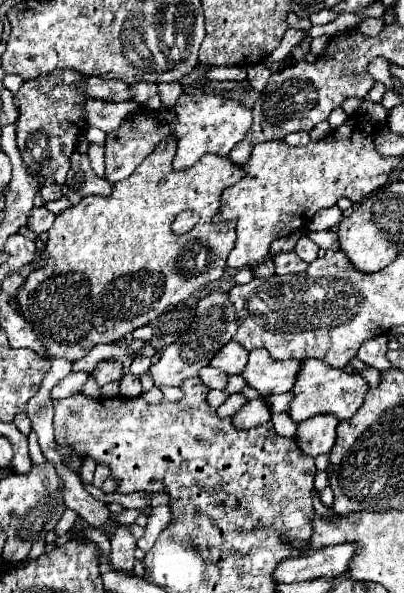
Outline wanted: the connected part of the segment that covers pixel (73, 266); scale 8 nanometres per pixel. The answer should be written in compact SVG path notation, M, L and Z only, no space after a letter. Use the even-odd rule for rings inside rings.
M170 136L160 140L156 150L132 172L132 176L114 184L110 196L86 196L80 204L56 216L56 222L48 232L46 252L42 254L46 264L28 276L18 294L24 320L28 320L36 334L40 334L52 356L70 362L80 360L96 344L110 344L128 336L132 330L150 324L168 306L186 300L200 286L214 282L224 274L226 258L236 240L236 222L214 224L212 218L220 210L222 192L244 176L244 168L236 166L228 156L204 154L194 166L174 170L174 156L176 138ZM184 210L200 212L200 222L190 232L176 236L172 232L172 222Z

